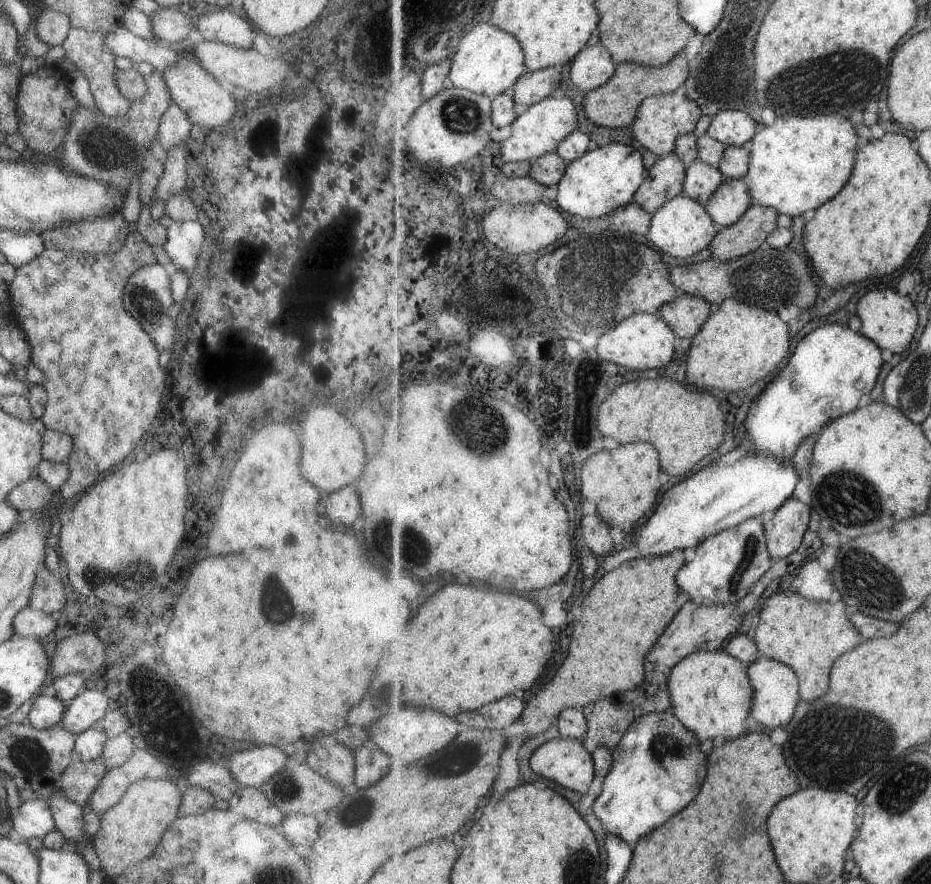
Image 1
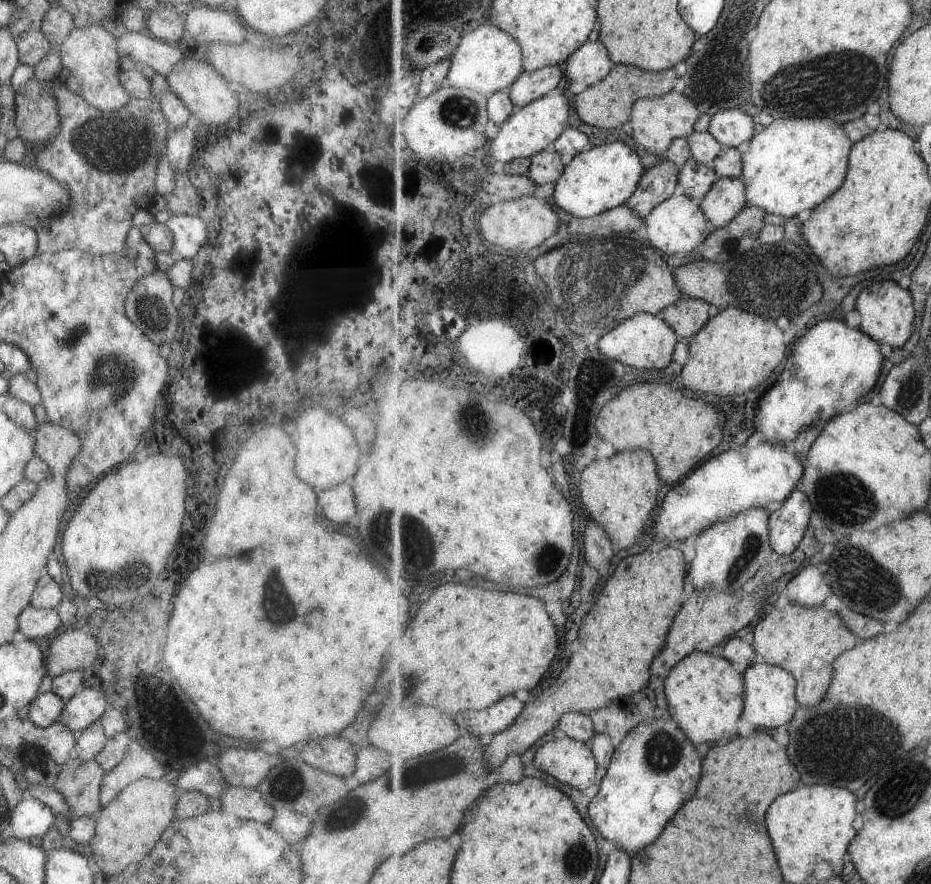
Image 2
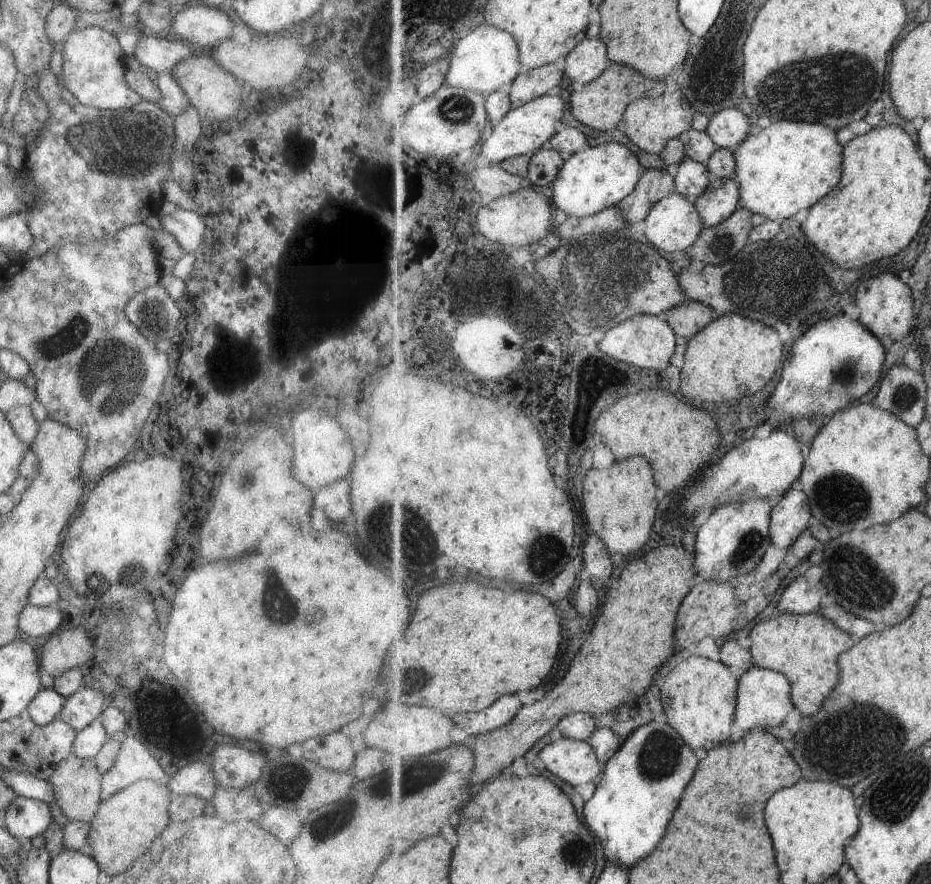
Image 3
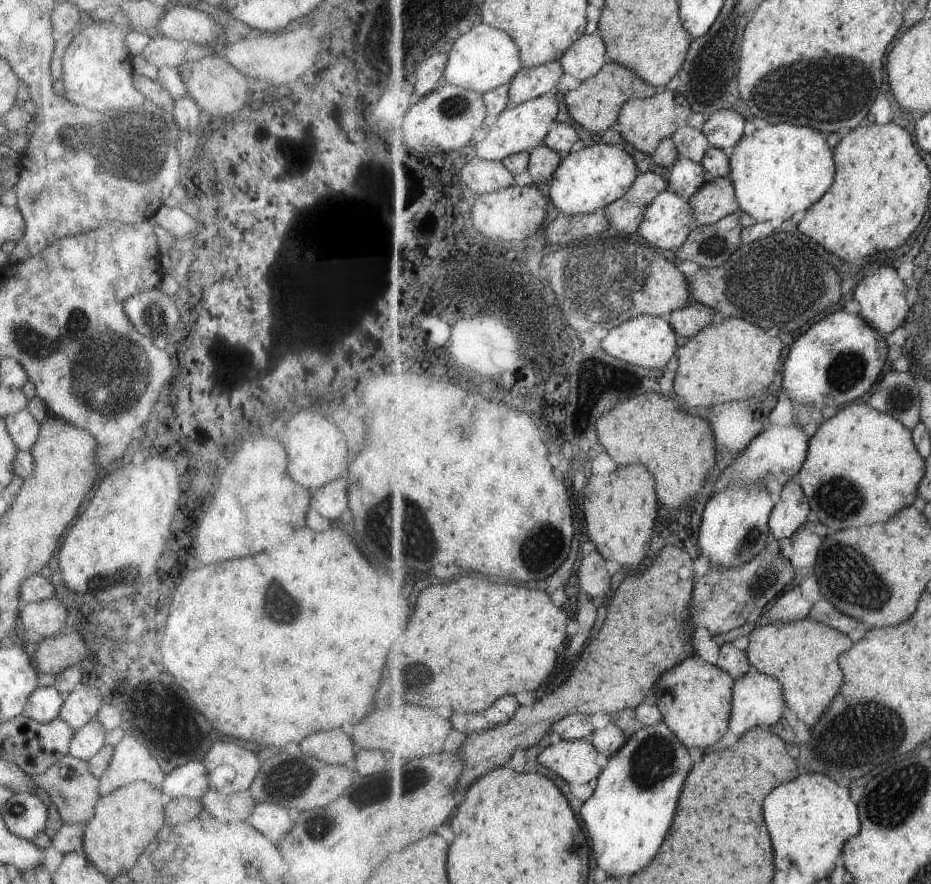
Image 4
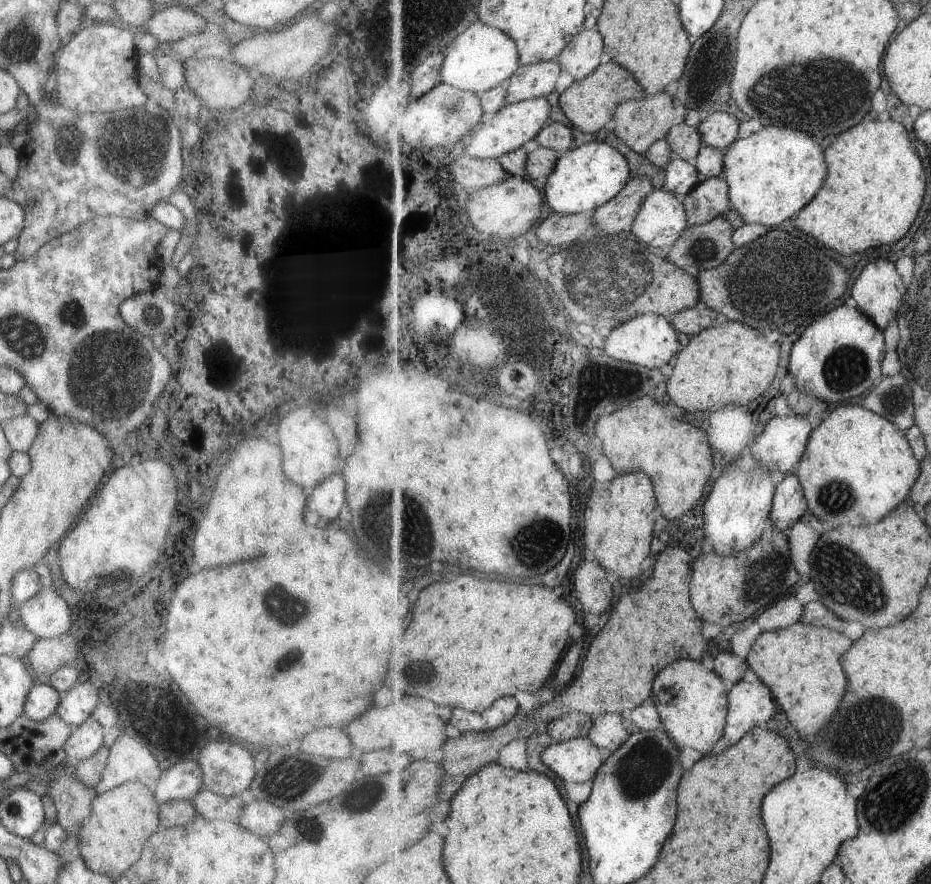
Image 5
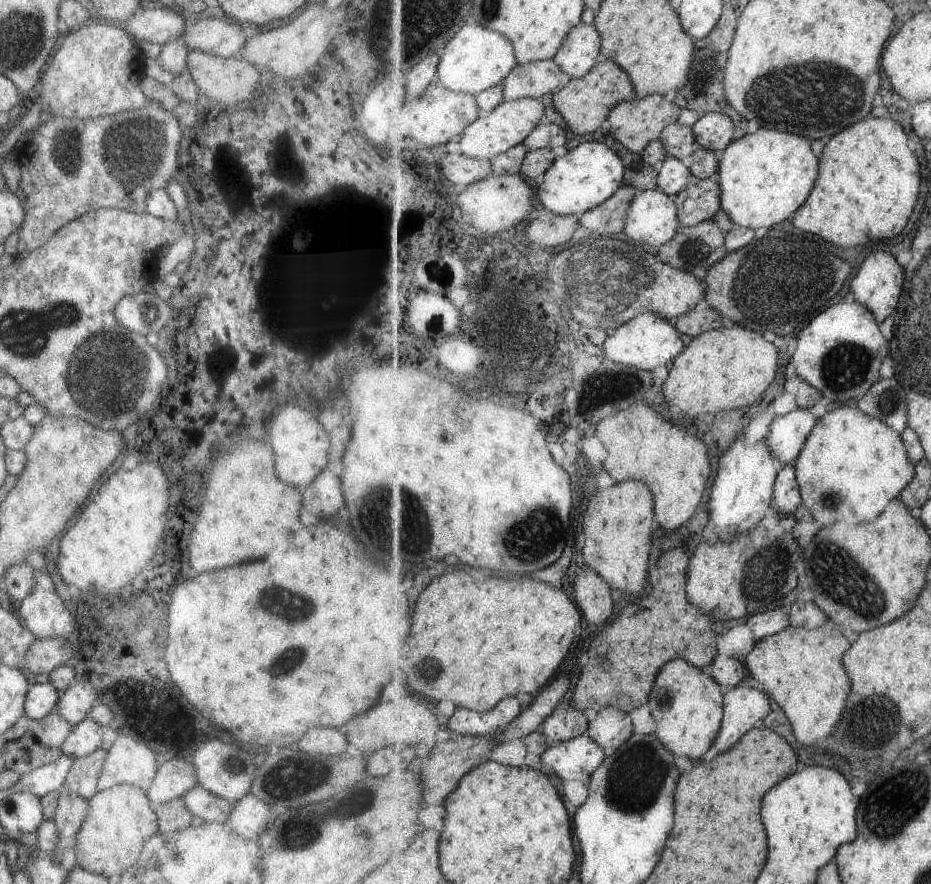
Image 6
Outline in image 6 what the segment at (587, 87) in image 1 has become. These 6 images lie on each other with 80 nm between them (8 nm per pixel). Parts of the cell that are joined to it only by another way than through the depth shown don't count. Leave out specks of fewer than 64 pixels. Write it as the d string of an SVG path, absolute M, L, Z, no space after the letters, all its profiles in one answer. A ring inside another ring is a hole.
M594 23L581 24L569 33L564 46L553 60L557 61L562 71L569 77L580 79L589 74L602 59L601 47L602 36Z

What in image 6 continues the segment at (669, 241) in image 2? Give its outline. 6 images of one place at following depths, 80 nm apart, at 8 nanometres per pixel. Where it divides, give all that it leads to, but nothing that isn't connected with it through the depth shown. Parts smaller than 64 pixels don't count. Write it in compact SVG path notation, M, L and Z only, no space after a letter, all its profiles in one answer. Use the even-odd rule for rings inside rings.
M645 189L633 199L623 234L646 248L661 248L683 226L674 197L661 189Z

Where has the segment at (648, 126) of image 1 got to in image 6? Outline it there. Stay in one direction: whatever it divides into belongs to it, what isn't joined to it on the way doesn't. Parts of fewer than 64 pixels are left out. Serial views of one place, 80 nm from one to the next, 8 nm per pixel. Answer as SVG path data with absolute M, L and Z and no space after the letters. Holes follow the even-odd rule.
M651 95L623 101L610 112L607 120L610 123L609 130L621 144L624 144L631 152L641 154L659 171L665 159L670 156L665 143L660 140L662 132L670 124L678 122L681 109L675 102L669 102L664 95Z

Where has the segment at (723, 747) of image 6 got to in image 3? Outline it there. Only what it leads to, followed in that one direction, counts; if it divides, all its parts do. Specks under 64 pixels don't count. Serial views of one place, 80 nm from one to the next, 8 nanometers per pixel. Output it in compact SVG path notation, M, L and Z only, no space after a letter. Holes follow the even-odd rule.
M755 666L739 677L739 684L735 727L740 730L775 728L796 706L792 699L792 684L788 676L779 671Z

